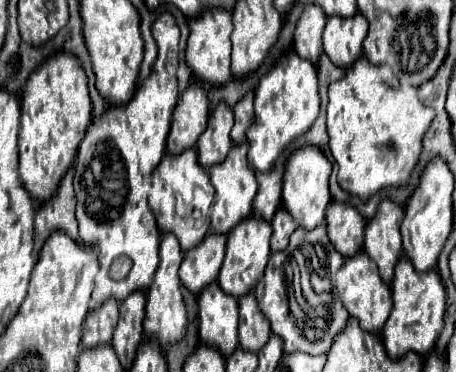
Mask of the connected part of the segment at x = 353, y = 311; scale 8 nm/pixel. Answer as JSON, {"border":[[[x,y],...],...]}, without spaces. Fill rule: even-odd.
{"border":[[[365,252],[345,258],[341,270],[337,272],[337,292],[339,292],[343,306],[347,308],[349,316],[357,318],[359,326],[365,332],[377,334],[383,328],[383,324],[391,312],[391,290],[385,286],[385,282],[381,280],[381,276],[377,272],[377,266],[369,260],[369,256]]]}

